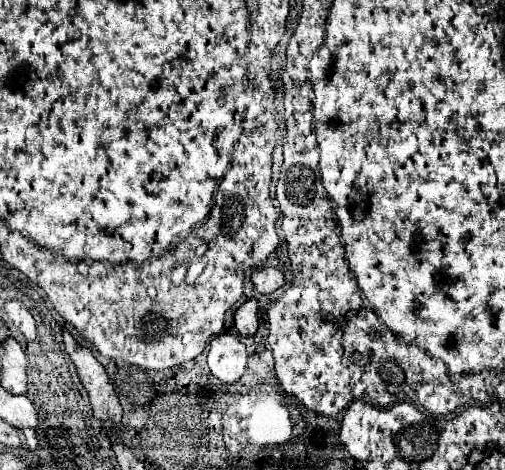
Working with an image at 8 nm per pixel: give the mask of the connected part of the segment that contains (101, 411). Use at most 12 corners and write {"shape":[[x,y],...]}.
{"shape":[[63,329],[63,343],[97,419],[121,421],[121,403],[91,349]]}

